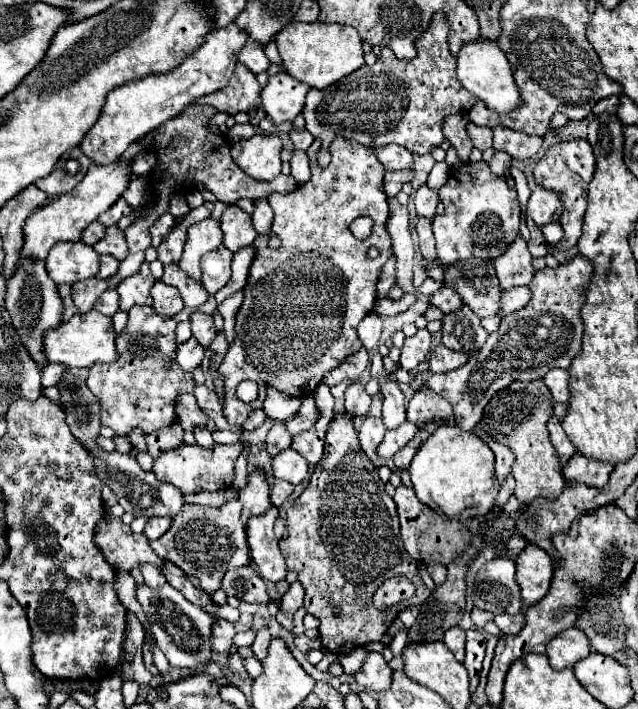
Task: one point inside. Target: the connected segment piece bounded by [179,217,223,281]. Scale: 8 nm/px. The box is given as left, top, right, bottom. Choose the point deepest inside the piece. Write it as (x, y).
(203, 237)

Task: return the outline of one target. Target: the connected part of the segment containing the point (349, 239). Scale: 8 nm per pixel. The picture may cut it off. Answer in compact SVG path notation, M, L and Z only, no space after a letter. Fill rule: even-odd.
M343 137L333 139L329 145L331 163L321 167L317 163L317 153L321 145L315 139L307 151L311 163L311 179L299 185L291 193L273 193L267 201L275 213L271 233L281 239L281 247L277 251L269 249L269 235L259 235L253 241L255 257L249 267L249 277L243 287L245 299L237 311L235 323L235 341L229 345L223 363L219 365L219 373L225 381L225 399L223 399L223 415L231 427L241 427L251 411L263 409L265 401L265 385L273 385L277 391L291 397L309 397L315 393L317 385L323 381L325 373L341 365L347 357L355 355L361 349L361 341L357 337L359 321L369 315L377 301L377 279L383 263L393 255L391 239L385 231L387 221L387 195L383 191L383 175L385 167L377 159L371 147L363 147L355 141L347 141ZM357 217L371 217L375 221L373 233L369 239L359 241L349 231L349 225ZM375 245L381 253L377 259L367 257L367 249ZM245 379L259 383L259 395L255 401L245 403L237 397L237 385Z

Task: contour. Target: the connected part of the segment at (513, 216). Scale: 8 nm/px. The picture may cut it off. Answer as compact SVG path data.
M485 161L463 163L453 169L447 183L439 191L445 213L433 219L433 235L437 241L437 259L441 265L455 265L471 257L497 259L519 235L519 201L517 193L507 187L503 177L495 177Z

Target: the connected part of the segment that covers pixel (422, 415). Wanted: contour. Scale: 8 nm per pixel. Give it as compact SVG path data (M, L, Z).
M425 387L415 391L415 395L407 405L407 421L415 425L449 423L451 419L453 419L451 403Z

